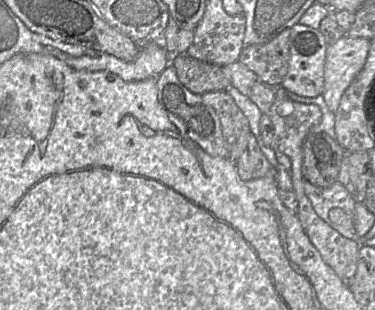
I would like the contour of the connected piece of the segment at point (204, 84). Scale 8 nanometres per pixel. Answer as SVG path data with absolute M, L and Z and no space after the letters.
M187 54L172 55L170 64L175 67L179 81L193 93L202 95L225 91L231 86L223 66L203 62Z

